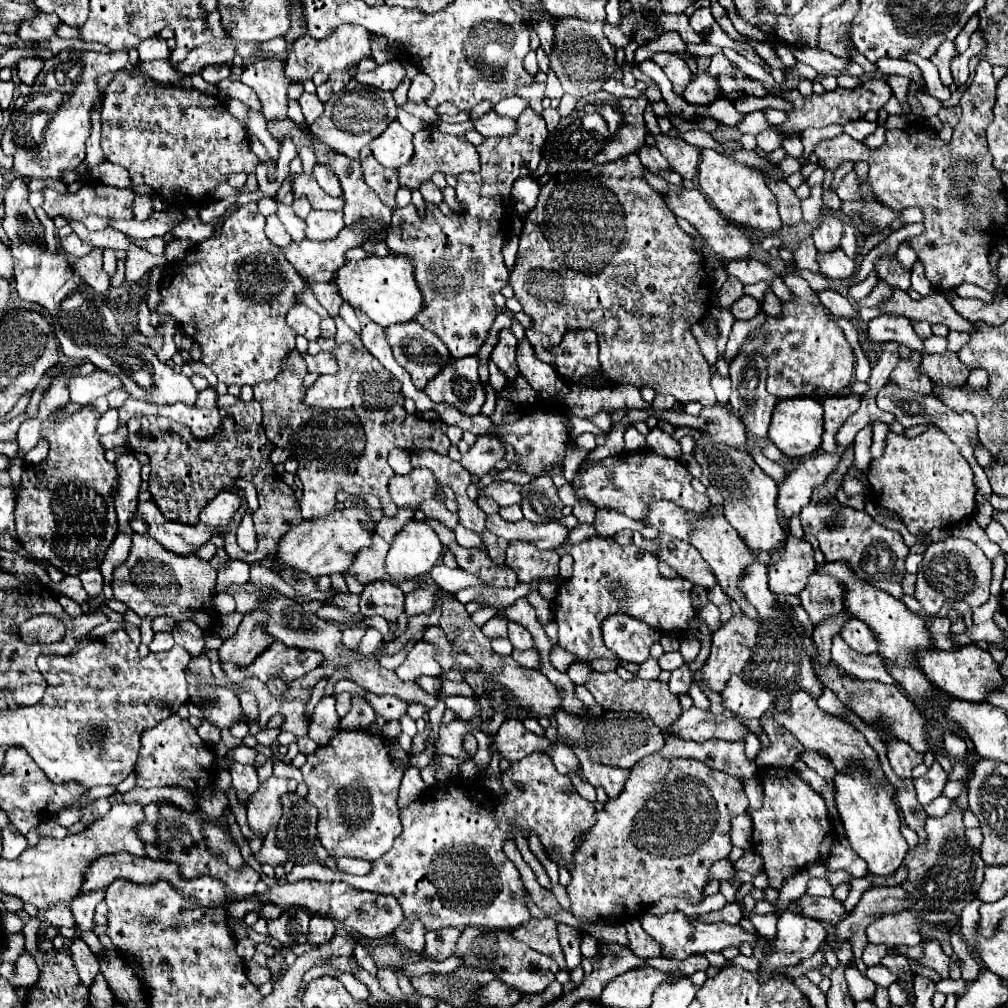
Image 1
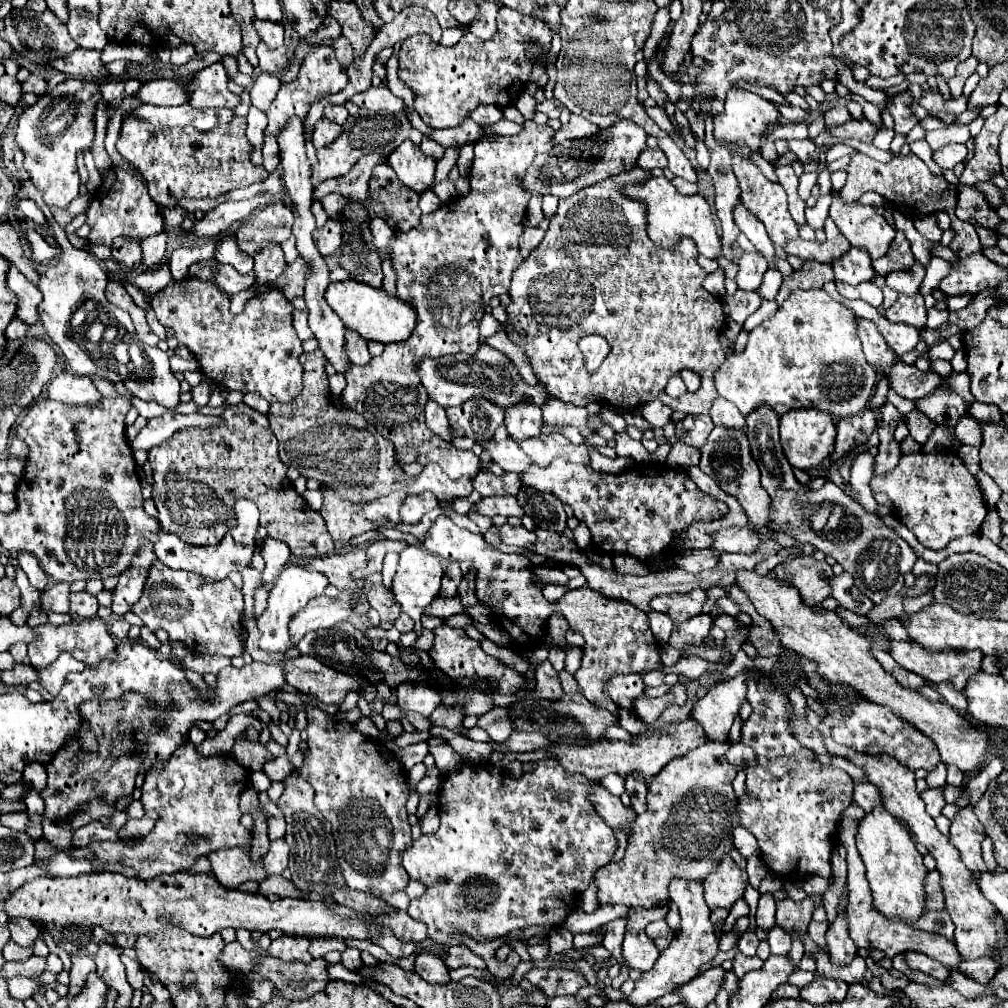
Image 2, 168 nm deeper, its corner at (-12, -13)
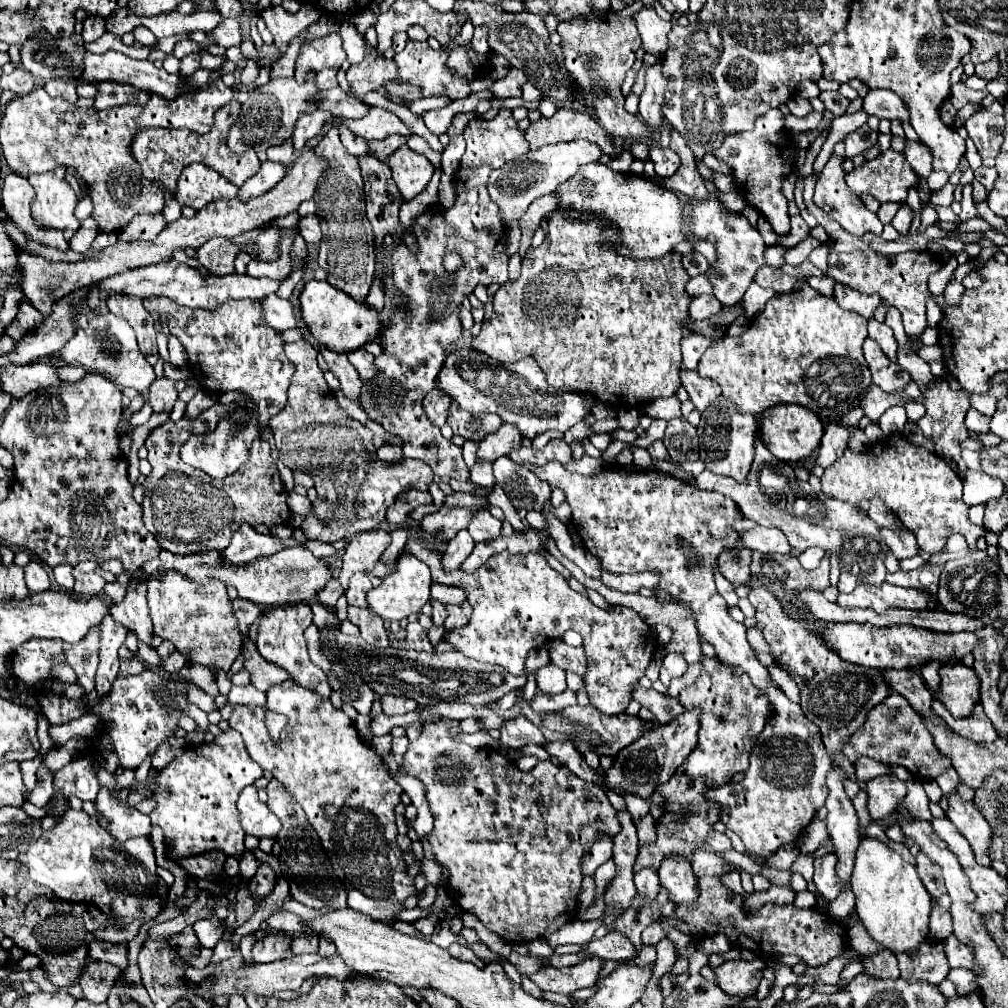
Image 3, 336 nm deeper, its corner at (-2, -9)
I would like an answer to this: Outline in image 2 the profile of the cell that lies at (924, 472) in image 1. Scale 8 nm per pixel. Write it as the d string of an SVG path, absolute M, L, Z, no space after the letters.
M954 451L902 455L896 469L884 477L872 477L870 487L872 487L872 491L884 491L890 497L890 501L894 503L896 519L900 523L904 523L918 537L918 541L924 547L934 549L934 551L944 549L956 537L978 533L978 529L980 529L980 525L988 513L984 497L978 489L974 475L970 475L970 471L964 467L964 461Z

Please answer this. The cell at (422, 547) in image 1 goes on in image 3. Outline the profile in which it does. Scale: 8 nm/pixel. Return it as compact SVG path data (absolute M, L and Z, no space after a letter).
M402 555L396 567L398 569L394 573L394 579L382 579L376 589L370 589L366 593L368 607L384 621L402 621L412 613L420 613L424 603L430 599L430 569L422 561L418 561L414 555Z

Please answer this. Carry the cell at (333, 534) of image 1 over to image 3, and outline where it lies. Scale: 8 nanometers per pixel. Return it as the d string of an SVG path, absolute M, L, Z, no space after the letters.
M292 603L288 607L278 607L274 611L270 611L262 623L260 623L260 629L258 629L258 637L256 637L256 647L260 651L260 655L268 661L268 663L274 663L278 667L282 667L290 679L294 683L298 683L300 687L306 687L326 699L330 699L330 685L326 681L326 675L322 673L322 669L318 665L314 665L308 657L308 651L306 651L306 641L304 641L304 629L312 623L312 611L310 611L310 605L308 603Z

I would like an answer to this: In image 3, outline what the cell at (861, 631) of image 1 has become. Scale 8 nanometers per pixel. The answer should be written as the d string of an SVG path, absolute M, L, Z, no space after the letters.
M890 669L890 671L884 671L884 677L896 693L904 695L910 701L910 705L918 711L918 715L934 715L934 719L940 719L932 711L934 695L916 671L912 671L912 669L898 669L898 671Z

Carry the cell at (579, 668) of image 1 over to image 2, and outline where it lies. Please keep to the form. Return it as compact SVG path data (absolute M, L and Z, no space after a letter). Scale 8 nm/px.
M614 675L604 683L604 693L622 709L630 709L634 697L644 693L644 683L640 675Z

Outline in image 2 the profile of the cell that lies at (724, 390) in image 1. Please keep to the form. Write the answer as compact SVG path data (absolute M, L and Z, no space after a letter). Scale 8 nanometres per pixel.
M824 289L792 291L790 297L778 307L776 315L750 333L744 353L728 357L714 375L714 383L720 397L734 403L742 415L748 415L758 405L768 403L778 415L784 415L792 409L812 407L826 411L836 419L860 413L868 405L868 399L872 399L876 379L878 375L868 365L862 353L860 339L856 337L854 313L844 305L836 303Z

